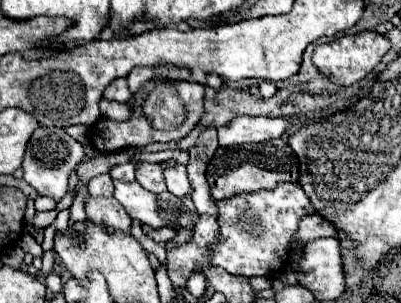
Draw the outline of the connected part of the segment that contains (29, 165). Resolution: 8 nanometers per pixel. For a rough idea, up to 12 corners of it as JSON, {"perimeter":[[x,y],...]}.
{"perimeter":[[38,128],[24,180],[60,202],[86,152],[62,128]]}

